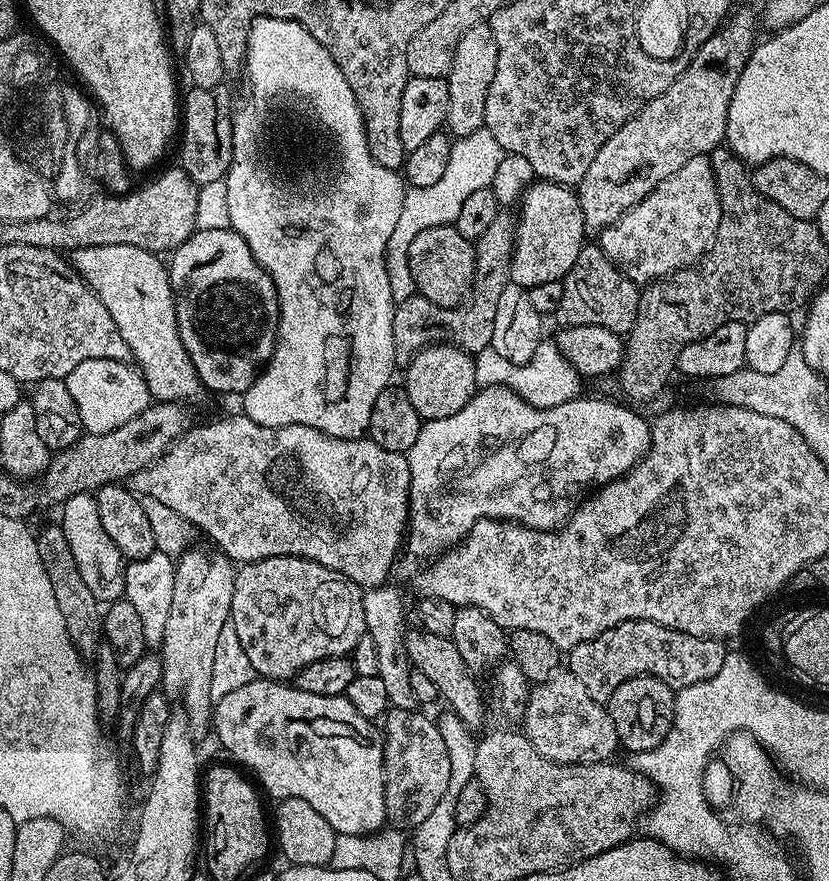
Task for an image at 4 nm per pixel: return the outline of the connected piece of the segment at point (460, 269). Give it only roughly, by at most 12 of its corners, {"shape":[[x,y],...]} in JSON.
{"shape":[[451,224],[410,244],[417,293],[440,308],[463,304],[476,249]]}

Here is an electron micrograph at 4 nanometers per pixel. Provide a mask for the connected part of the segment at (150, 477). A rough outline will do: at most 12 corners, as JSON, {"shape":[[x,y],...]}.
{"shape":[[193,427],[158,498],[241,565],[301,556],[383,585],[407,455],[371,438]]}

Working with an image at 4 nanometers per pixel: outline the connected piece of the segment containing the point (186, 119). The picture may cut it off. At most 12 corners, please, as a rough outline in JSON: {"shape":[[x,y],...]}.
{"shape":[[189,87],[179,167],[197,186],[232,165],[227,87]]}

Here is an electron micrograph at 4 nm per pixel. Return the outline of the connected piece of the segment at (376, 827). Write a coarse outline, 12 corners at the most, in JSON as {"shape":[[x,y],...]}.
{"shape":[[253,678],[221,746],[342,835],[385,827],[384,737],[347,695]]}

